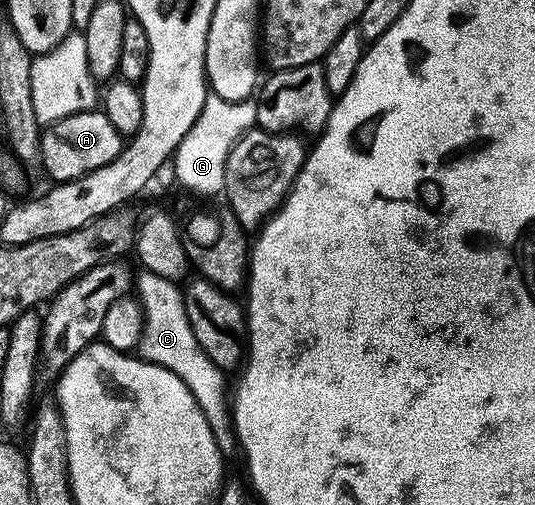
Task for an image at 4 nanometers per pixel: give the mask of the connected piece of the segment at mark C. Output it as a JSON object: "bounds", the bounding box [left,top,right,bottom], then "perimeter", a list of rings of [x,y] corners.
{"bounds":[135,270,240,459],"perimeter":[[[146,270],[140,274],[135,281],[135,289],[141,293],[139,301],[144,310],[140,356],[148,363],[157,364],[175,373],[191,389],[192,395],[203,409],[204,416],[207,417],[208,424],[211,425],[212,432],[215,433],[222,455],[231,459],[233,455],[238,454],[240,443],[230,411],[231,403],[230,400],[229,403],[227,401],[224,372],[203,353],[202,347],[197,342],[194,330],[191,329],[190,318],[187,317],[185,296],[180,293],[180,286]]]}

